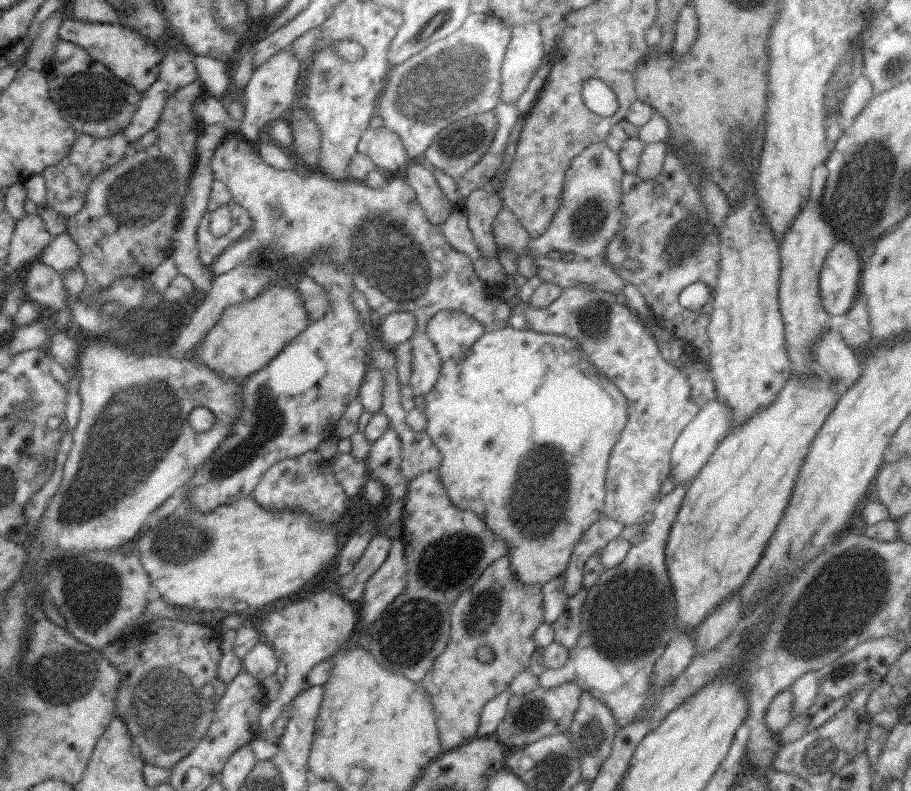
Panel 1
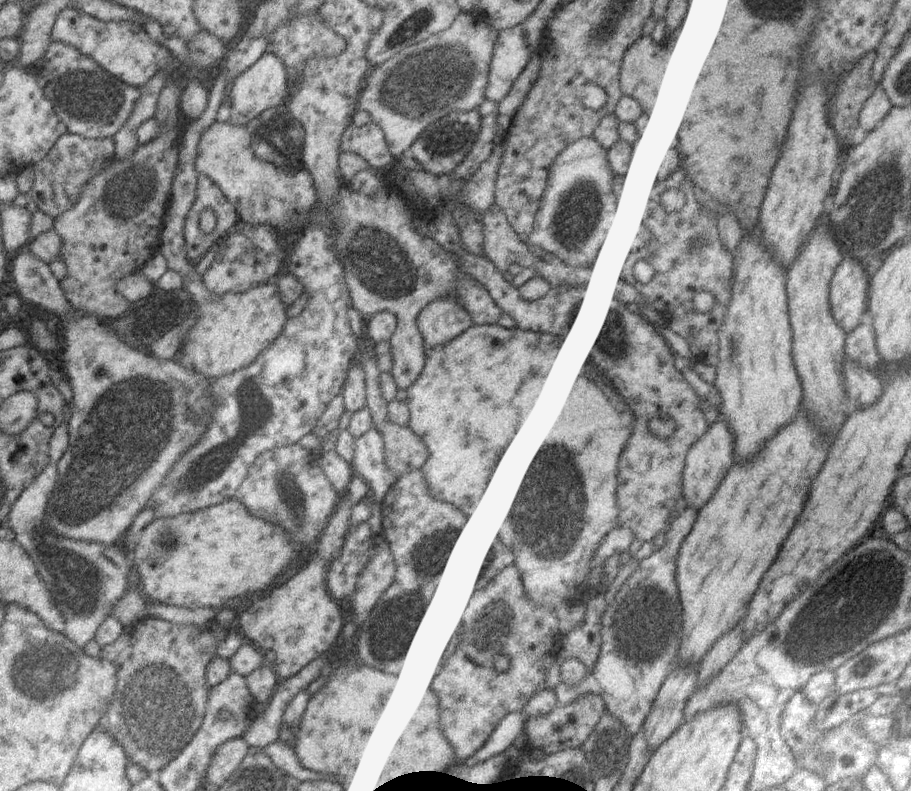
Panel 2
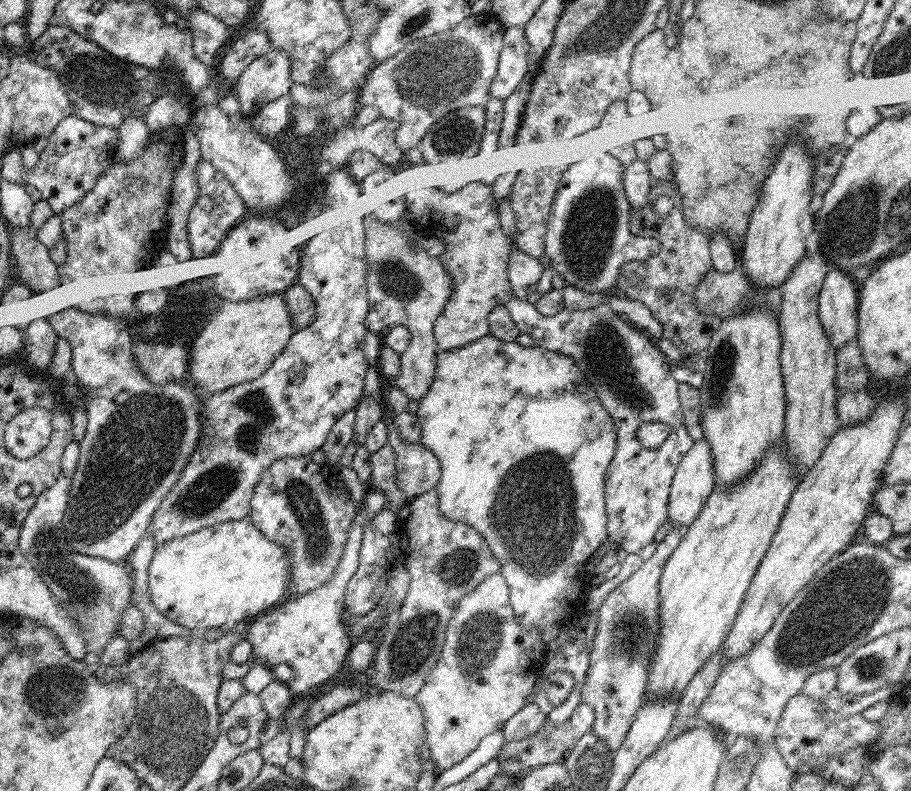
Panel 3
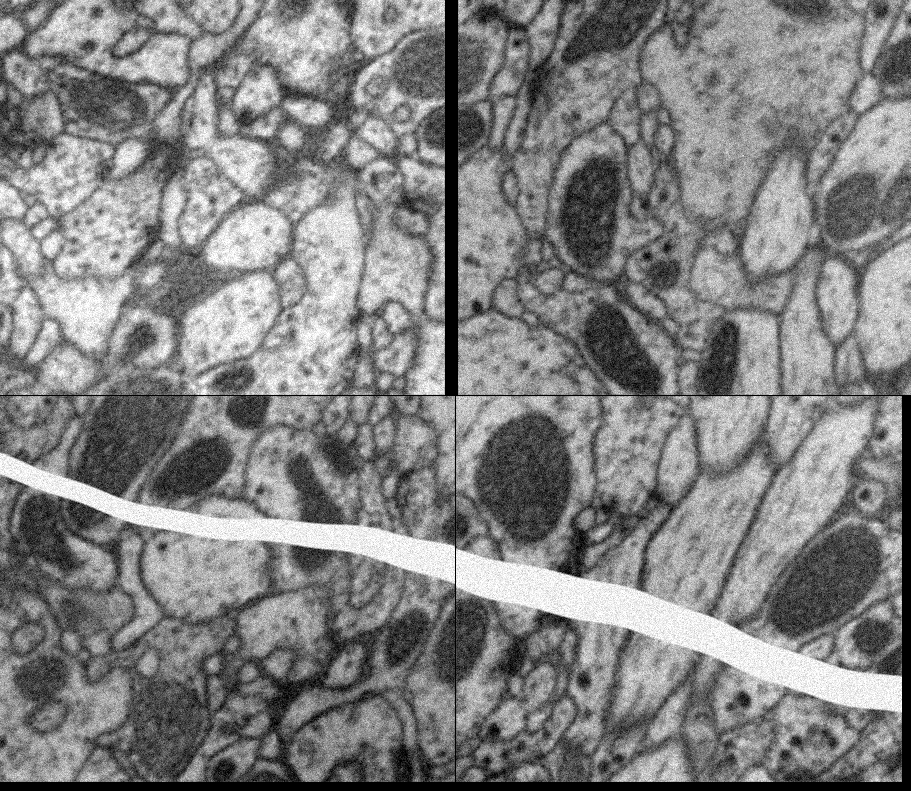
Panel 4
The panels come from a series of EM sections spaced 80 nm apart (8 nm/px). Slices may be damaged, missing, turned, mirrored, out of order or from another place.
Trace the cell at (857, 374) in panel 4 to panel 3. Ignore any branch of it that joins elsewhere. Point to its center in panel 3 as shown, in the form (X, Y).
(851, 374)

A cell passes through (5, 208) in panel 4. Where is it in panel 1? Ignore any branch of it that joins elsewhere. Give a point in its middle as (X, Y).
(30, 238)

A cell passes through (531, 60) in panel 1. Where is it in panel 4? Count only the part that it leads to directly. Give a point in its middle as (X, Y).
(507, 83)

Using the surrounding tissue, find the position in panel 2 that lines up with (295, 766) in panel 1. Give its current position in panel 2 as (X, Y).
(287, 763)

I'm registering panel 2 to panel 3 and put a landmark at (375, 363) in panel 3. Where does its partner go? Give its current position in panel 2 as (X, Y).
(359, 354)

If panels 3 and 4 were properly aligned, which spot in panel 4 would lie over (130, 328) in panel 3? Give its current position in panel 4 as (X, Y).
(121, 303)

